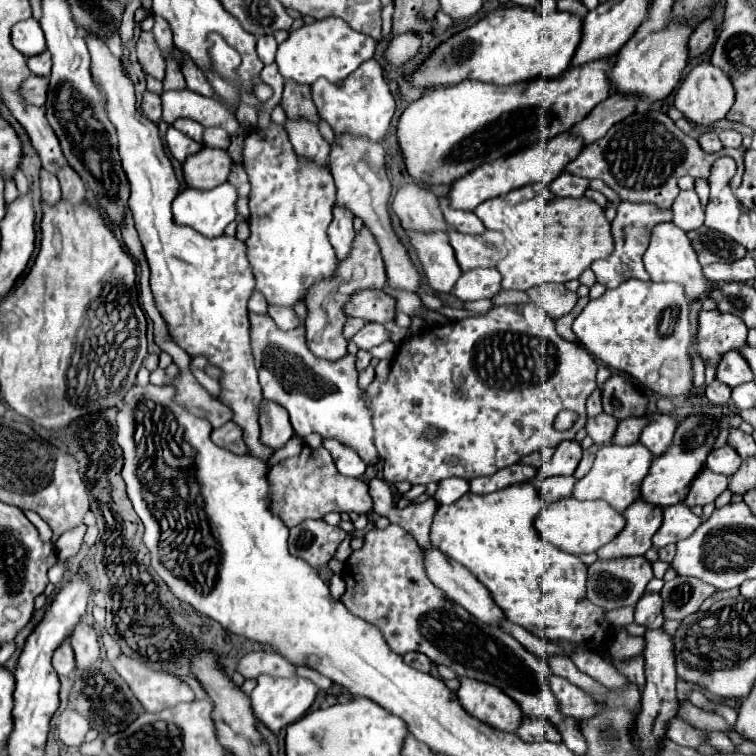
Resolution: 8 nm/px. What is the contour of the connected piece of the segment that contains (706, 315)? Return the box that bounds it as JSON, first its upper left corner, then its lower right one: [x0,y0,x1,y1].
[695,310,747,364]

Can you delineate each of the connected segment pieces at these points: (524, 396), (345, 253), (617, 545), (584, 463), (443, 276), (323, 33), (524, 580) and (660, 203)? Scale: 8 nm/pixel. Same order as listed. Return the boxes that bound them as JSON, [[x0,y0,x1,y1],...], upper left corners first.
[[369,302,597,484],[327,208,355,260],[599,500,663,558],[575,450,595,480],[405,230,461,292],[277,18,375,84],[431,482,611,652],[567,108,745,210]]

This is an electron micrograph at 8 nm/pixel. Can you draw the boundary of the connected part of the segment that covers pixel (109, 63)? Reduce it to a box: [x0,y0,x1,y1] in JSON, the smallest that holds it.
[87,36,273,460]

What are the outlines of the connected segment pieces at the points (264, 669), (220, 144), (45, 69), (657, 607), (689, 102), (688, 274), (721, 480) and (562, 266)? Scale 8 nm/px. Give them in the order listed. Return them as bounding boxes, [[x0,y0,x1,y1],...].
[[237,652,295,678],[203,128,231,150],[27,50,51,78],[635,592,663,628],[675,62,735,128],[643,222,707,298],[685,468,727,506],[497,196,613,292]]

